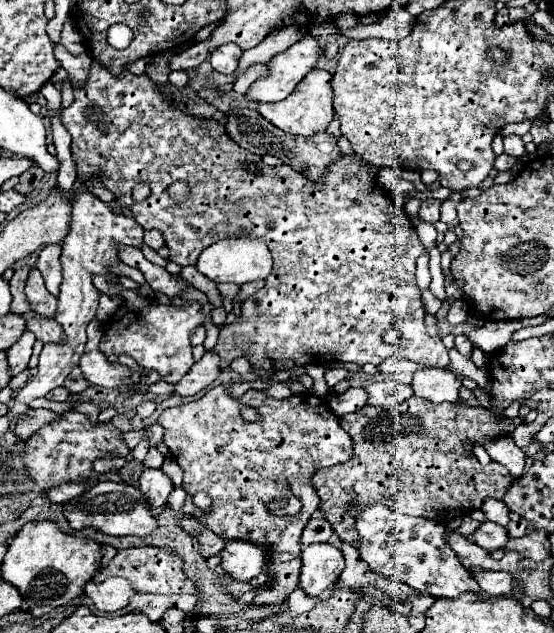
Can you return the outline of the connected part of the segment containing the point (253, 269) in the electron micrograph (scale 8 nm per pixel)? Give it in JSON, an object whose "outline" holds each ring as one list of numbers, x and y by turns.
{"outline":[[227,238,219,240,211,246,207,246,199,258,197,258,197,270,211,278,213,282,233,282,233,284,245,284,255,280,265,280,271,274,271,254,267,246,253,238]]}

